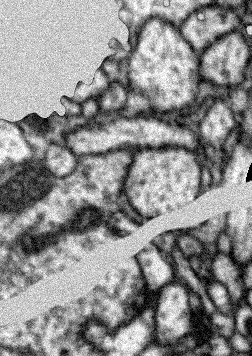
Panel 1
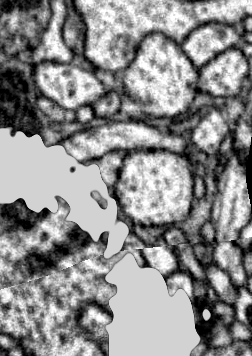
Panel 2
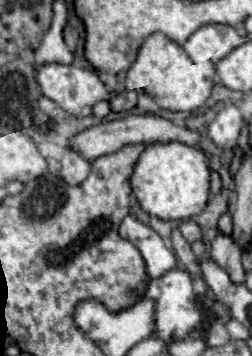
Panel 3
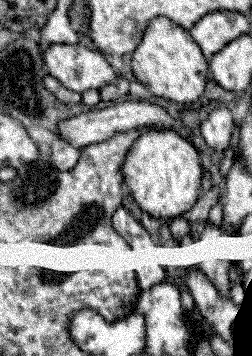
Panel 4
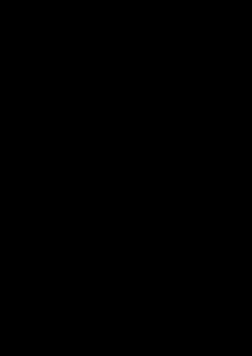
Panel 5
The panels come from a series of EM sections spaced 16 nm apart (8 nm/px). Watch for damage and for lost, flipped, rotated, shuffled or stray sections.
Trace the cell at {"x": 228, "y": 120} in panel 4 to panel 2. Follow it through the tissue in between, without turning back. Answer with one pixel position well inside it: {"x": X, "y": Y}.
{"x": 208, "y": 134}

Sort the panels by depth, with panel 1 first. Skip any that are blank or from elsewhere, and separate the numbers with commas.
1, 2, 3, 4

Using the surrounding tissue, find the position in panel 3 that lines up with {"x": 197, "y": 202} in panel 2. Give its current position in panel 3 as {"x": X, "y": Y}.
{"x": 214, "y": 197}

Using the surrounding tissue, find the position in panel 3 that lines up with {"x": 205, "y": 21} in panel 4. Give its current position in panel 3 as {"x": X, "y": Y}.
{"x": 197, "y": 34}

